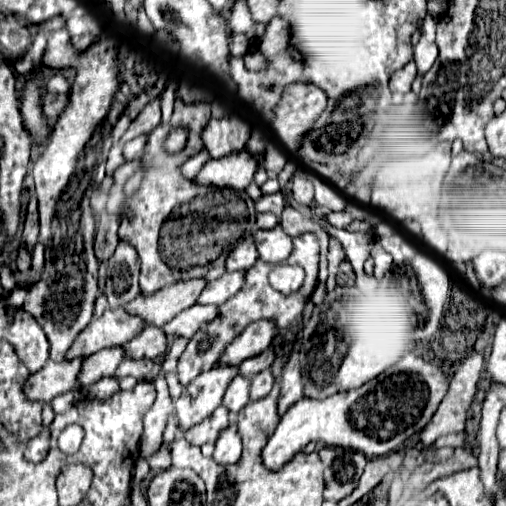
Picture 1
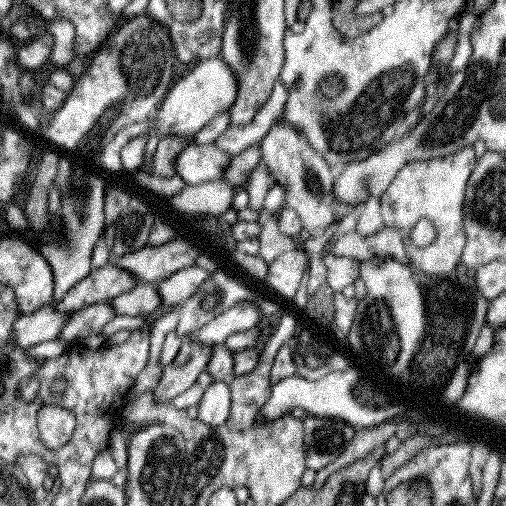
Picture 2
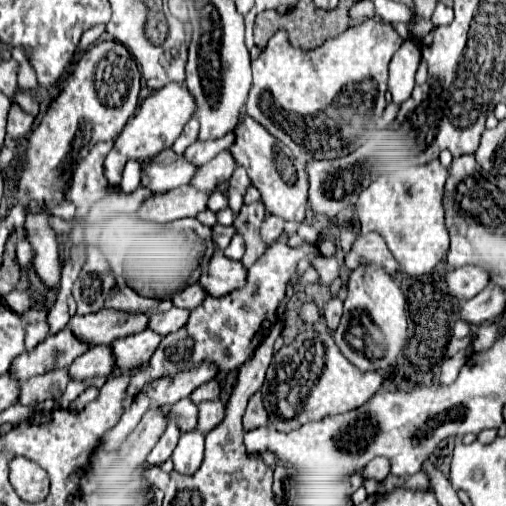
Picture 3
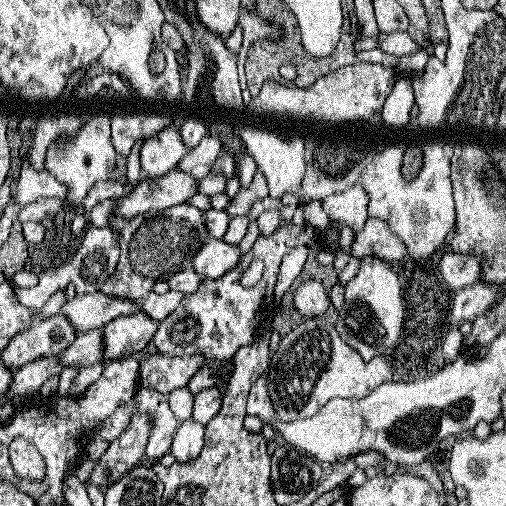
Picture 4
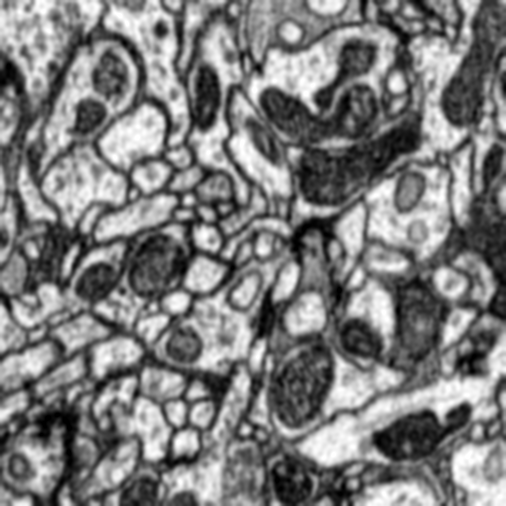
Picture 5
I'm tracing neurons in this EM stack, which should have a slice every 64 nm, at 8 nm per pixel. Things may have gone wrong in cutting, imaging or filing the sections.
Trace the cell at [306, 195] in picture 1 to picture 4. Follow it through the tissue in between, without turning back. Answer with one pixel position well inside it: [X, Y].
[269, 221]

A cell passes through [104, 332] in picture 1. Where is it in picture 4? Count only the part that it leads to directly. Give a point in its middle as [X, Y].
[50, 337]

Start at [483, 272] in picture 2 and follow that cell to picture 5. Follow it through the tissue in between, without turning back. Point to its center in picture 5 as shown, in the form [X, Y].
[452, 285]

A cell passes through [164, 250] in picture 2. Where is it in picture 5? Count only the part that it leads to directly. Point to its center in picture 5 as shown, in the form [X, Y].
[75, 335]

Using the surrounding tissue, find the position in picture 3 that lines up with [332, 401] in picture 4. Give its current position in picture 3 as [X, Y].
[330, 415]

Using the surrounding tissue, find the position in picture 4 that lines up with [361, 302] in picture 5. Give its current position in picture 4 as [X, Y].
[363, 289]

